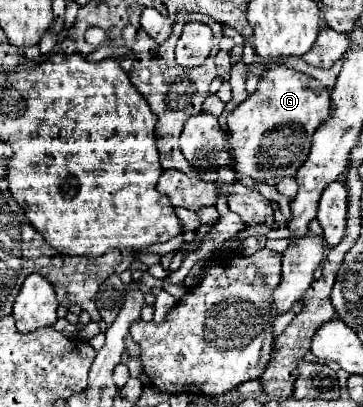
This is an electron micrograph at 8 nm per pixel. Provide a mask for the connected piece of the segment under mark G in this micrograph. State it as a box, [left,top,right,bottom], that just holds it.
[228,65,330,185]

